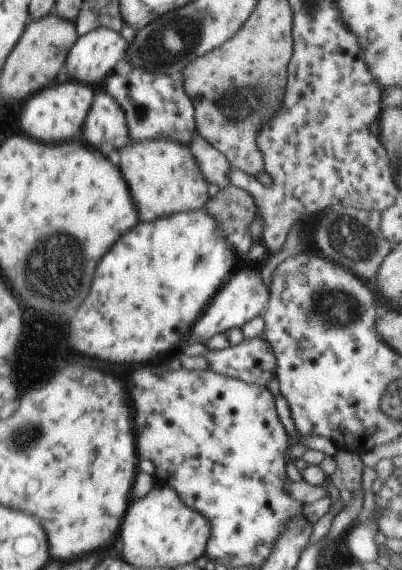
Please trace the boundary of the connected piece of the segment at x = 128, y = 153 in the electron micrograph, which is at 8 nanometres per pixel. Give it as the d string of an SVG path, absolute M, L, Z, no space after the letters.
M170 139L155 141L133 141L119 149L119 169L123 179L129 183L133 201L139 207L141 221L153 221L159 217L169 217L175 213L204 209L210 198L208 183L190 147L175 143Z

